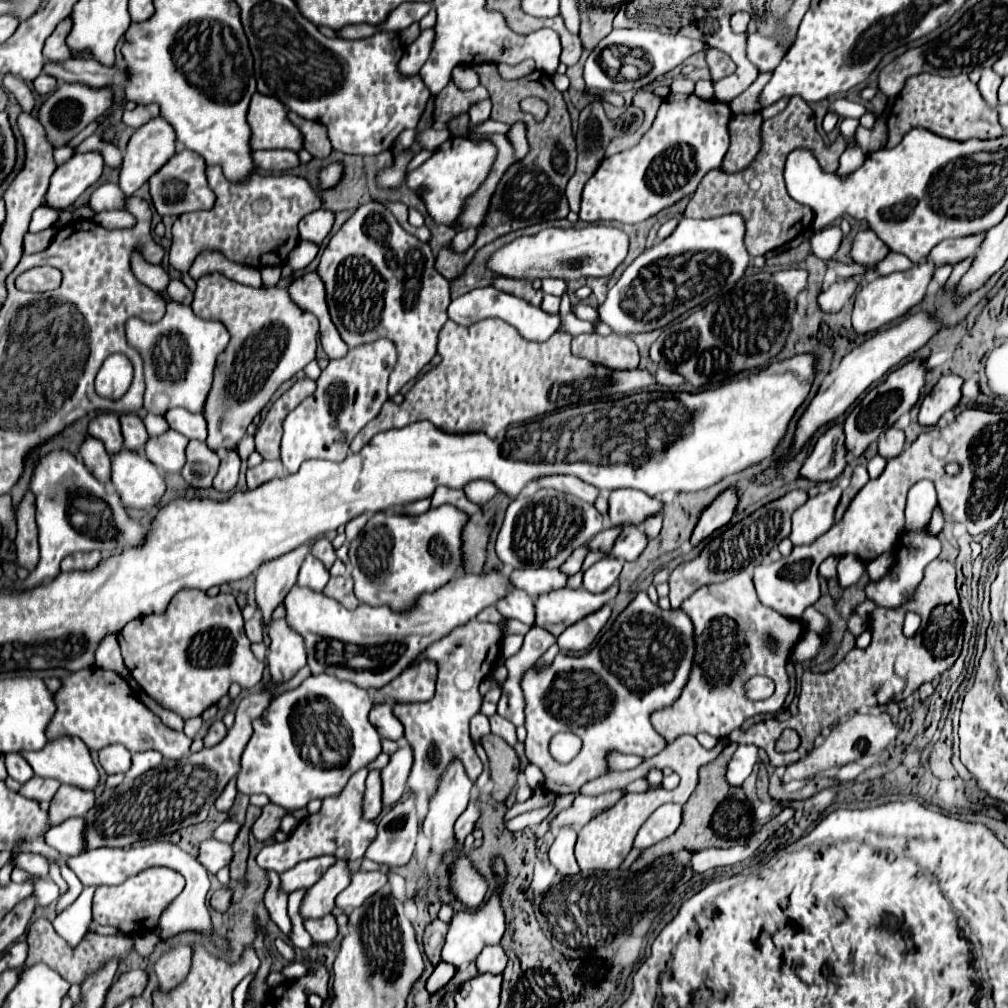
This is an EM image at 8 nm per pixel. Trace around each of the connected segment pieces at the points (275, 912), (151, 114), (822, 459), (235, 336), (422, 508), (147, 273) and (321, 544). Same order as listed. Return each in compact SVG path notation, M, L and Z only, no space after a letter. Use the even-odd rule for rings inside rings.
M268 871L268 879L270 879L270 885L268 885L266 895L264 895L266 909L270 913L270 919L280 927L280 931L290 937L292 923L288 917L288 895L278 887L280 879L278 879L276 871Z
M157 104L138 105L133 110L125 110L122 115L122 122L132 129L137 129L140 126L148 123L150 119L160 115L160 107Z
M834 425L814 445L812 453L800 469L800 477L814 483L834 481L844 469L844 455L844 433L840 425Z
M220 273L198 279L192 309L202 319L224 323L230 333L230 343L216 363L204 417L208 421L206 445L212 451L234 449L274 391L314 359L318 319L290 301L286 289L254 289Z
M420 499L418 503L408 503L406 507L402 507L400 509L400 513L402 515L422 515L422 513L426 513L430 509L430 499Z
M134 249L132 251L132 259L130 259L130 265L132 265L132 273L136 275L138 281L142 281L144 285L148 285L150 289L154 289L156 293L162 293L168 285L168 275L166 271L160 267L160 265L152 265L144 259L142 251L140 249Z
M324 537L324 539L318 539L310 553L312 553L314 557L318 557L318 561L322 561L326 569L330 569L332 563L336 561L336 553L334 553L334 549L332 549L332 543L330 543L330 539L326 539L326 537Z

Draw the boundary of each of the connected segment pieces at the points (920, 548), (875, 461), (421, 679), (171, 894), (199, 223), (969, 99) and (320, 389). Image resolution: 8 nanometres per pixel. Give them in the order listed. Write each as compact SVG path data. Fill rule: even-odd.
M922 529L922 531L916 531L916 533L902 533L900 535L900 541L898 541L898 547L896 547L896 563L892 565L890 573L880 579L880 581L872 581L868 587L866 587L866 595L870 599L876 601L878 607L898 607L904 603L906 597L912 595L912 591L918 587L918 583L922 581L922 573L924 573L924 567L934 561L940 553L940 539L938 537L932 537L928 533L928 529Z
M880 455L872 457L872 459L868 461L868 473L870 473L870 479L876 479L876 477L884 471L884 467L886 467L886 459L882 459Z
M430 659L412 663L402 675L380 689L372 689L372 703L422 703L434 695L436 687L436 665Z
M152 867L126 879L118 887L98 887L92 903L92 915L96 923L112 925L120 929L124 935L152 933L158 927L164 909L182 893L182 889L184 889L182 875L166 867Z
M208 167L208 185L216 195L216 203L208 211L184 213L172 227L170 265L186 273L194 259L204 251L218 251L228 261L248 267L282 267L290 251L298 245L298 221L320 209L320 193L304 179L290 173L284 175L252 175L250 183L234 185L222 175L222 169Z
M912 75L906 79L904 89L896 97L890 117L888 117L888 143L886 147L894 147L902 141L902 137L914 129L924 127L940 137L966 141L972 137L978 139L992 139L1002 135L1002 127L998 121L996 109L990 109L982 97L978 87L968 79L968 75L958 77L938 77L938 75Z
M378 339L374 343L350 349L346 357L330 361L316 381L316 393L304 399L284 419L280 459L286 467L286 473L296 473L308 459L346 459L354 435L380 413L382 403L388 399L386 383L394 361L396 349L388 339Z

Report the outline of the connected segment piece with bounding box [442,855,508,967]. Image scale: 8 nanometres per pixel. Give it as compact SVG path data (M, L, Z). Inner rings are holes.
M500 855L492 857L492 873L494 873L494 879L498 881L498 885L496 885L494 893L490 895L490 899L484 901L478 909L456 911L452 921L450 921L446 943L444 943L444 949L442 949L442 961L450 963L454 967L460 967L462 963L474 961L484 945L496 945L496 943L500 943L500 939L504 935L506 927L504 927L504 911L502 911L502 905L500 905L500 895L502 895L502 887L506 883L508 869L506 869L506 861Z

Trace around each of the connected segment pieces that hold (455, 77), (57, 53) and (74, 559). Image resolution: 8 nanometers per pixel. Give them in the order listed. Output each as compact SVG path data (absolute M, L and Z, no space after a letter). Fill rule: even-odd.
M456 67L454 71L452 71L452 81L456 83L456 87L458 89L462 89L462 91L468 91L468 89L474 89L474 87L478 87L478 73L474 71L474 69L470 69L470 67Z
M66 17L62 19L62 23L58 23L58 27L54 29L54 33L48 37L48 43L44 45L44 59L46 61L66 61L68 57L74 57L72 49L66 45L66 37L72 29L72 19Z
M100 551L90 553L76 552L70 557L65 557L62 561L62 571L74 571L74 569L94 569L102 561Z

